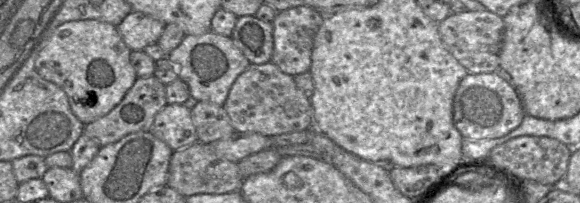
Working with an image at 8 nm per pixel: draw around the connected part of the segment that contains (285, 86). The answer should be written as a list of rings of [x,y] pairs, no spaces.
[[[270,62],[250,64],[234,81],[223,104],[235,131],[274,136],[313,129],[313,108],[295,81]]]

